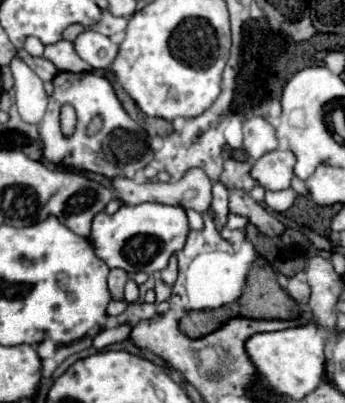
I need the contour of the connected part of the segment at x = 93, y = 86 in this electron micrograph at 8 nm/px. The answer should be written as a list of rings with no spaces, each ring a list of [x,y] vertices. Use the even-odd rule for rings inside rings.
[[[58,73],[54,77],[54,91],[48,99],[48,111],[38,125],[40,139],[44,143],[44,159],[62,165],[74,167],[78,171],[100,173],[108,179],[114,177],[134,177],[136,171],[146,167],[152,161],[152,149],[148,145],[148,133],[128,117],[108,79],[94,73]],[[60,105],[72,105],[78,115],[78,125],[70,137],[64,137],[60,131]],[[94,115],[104,119],[104,127],[96,135],[88,135],[86,127]]]

